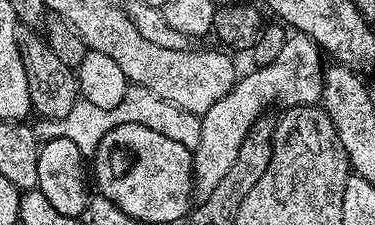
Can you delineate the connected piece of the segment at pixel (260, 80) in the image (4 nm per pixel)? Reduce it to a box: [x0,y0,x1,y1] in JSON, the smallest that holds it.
[192,31,323,201]

